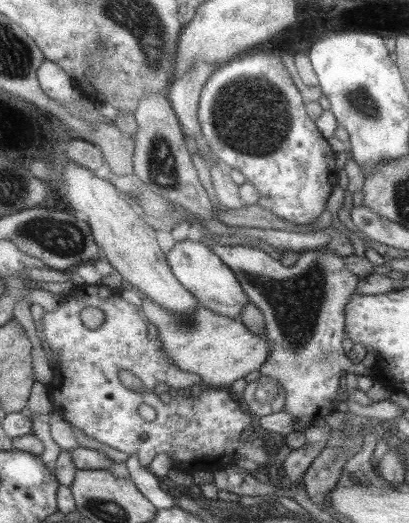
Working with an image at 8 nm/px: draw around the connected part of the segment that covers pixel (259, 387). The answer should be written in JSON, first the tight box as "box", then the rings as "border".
{"box":[241,375,286,417],"border":[[[262,375],[247,384],[241,397],[248,410],[261,417],[282,411],[286,393],[277,380]]]}

